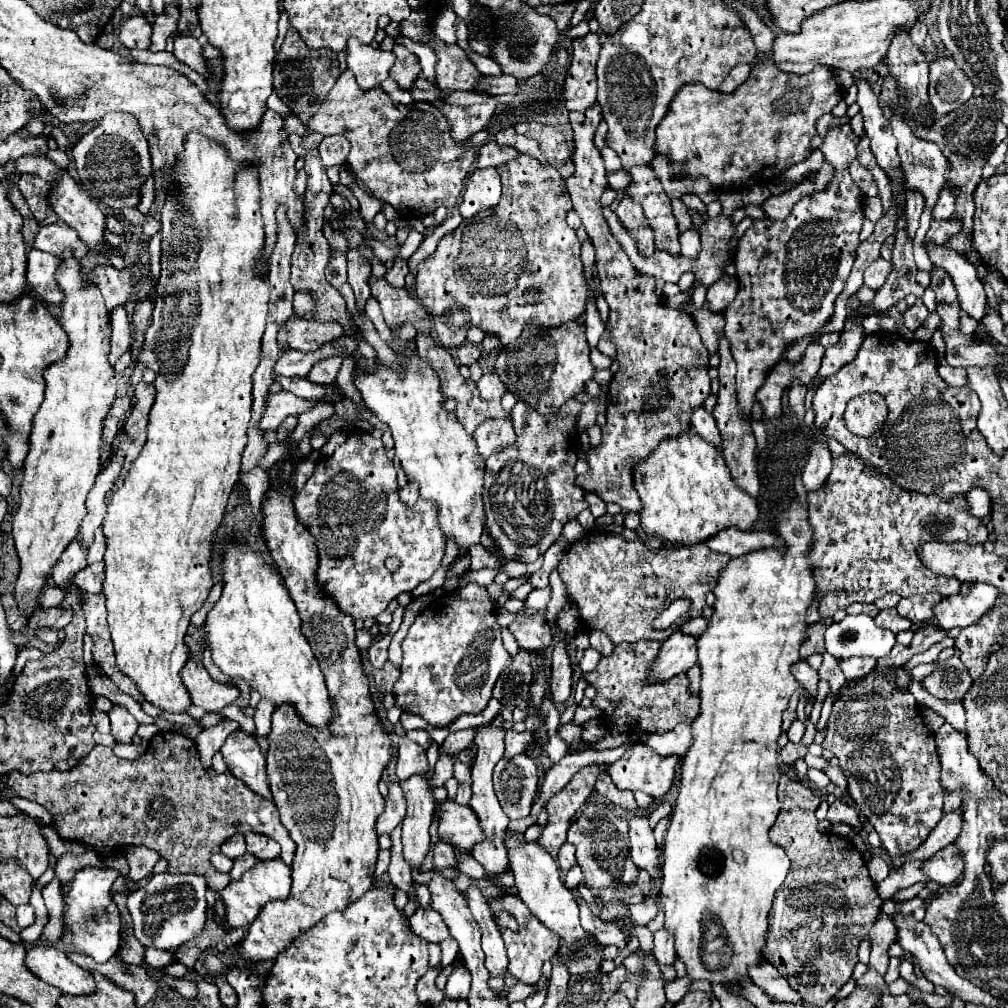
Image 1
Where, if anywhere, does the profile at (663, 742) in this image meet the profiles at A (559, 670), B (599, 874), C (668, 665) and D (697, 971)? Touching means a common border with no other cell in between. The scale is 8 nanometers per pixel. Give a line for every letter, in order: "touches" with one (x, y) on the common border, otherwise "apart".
A: apart
B: apart
C: apart
D: touches (690, 740)

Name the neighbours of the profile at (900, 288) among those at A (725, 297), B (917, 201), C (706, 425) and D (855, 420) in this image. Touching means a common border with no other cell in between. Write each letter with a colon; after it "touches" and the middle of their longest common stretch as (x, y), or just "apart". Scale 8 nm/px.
A: apart
B: touches (904, 230)
C: apart
D: apart

